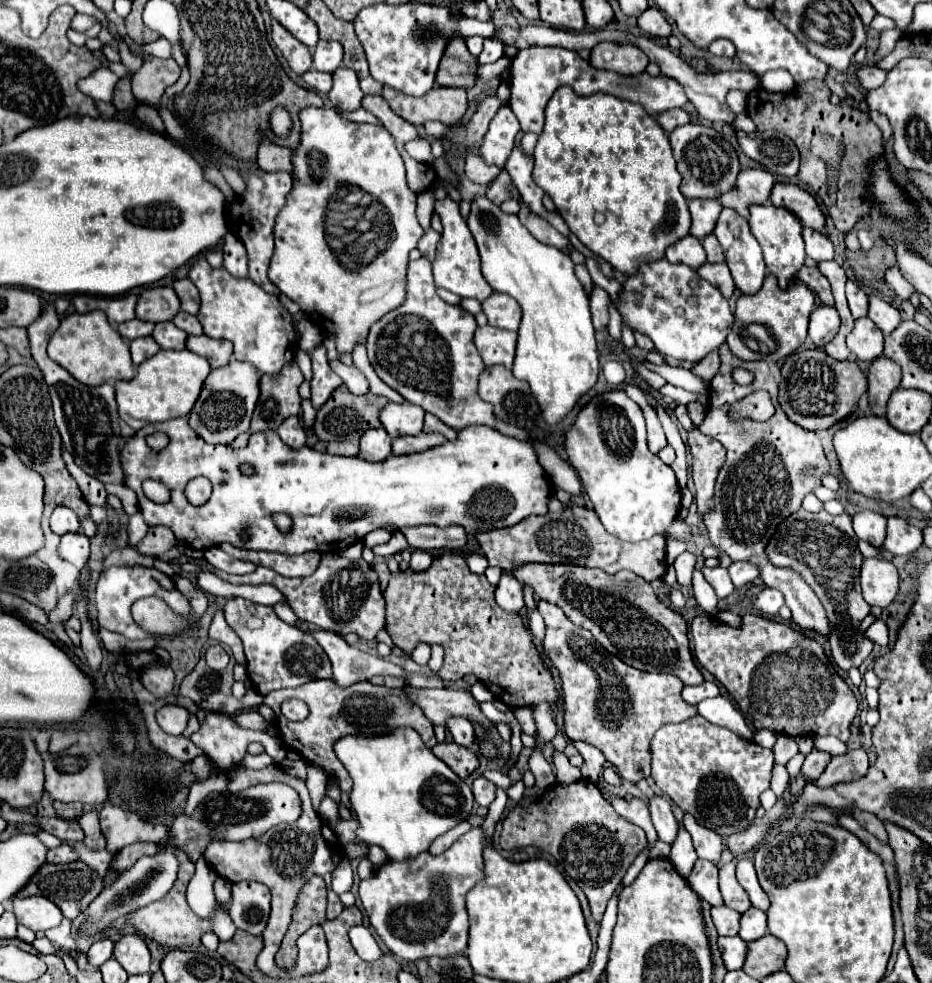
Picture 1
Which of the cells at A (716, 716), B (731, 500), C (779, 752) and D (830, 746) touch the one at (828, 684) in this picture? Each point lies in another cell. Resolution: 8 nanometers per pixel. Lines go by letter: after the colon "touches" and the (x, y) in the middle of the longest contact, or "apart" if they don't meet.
A: touches (743, 715)
B: touches (796, 626)
C: touches (785, 734)
D: touches (831, 735)

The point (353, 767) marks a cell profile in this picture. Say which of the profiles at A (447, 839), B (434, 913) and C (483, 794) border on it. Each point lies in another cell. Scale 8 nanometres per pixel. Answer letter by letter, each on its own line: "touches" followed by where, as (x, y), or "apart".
A: touches (445, 833)
B: touches (408, 858)
C: touches (473, 796)

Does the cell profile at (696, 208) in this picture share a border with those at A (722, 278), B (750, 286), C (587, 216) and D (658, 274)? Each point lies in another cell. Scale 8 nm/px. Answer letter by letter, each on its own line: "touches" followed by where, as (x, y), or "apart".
A: apart
B: touches (717, 219)
C: touches (689, 216)
D: apart

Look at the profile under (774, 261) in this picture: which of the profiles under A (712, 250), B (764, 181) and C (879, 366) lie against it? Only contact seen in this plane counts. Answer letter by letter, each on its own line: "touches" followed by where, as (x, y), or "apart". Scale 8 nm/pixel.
A: apart
B: touches (755, 204)
C: apart

